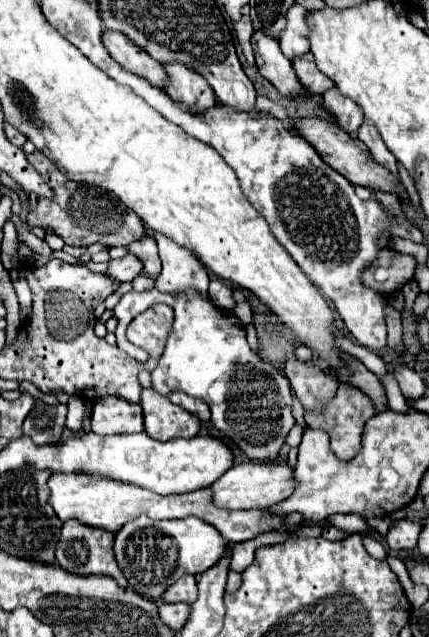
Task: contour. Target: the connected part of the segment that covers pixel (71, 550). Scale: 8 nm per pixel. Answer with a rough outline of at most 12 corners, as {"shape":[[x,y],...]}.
{"shape":[[76,520],[62,526],[56,560],[72,574],[128,580],[112,532]]}

